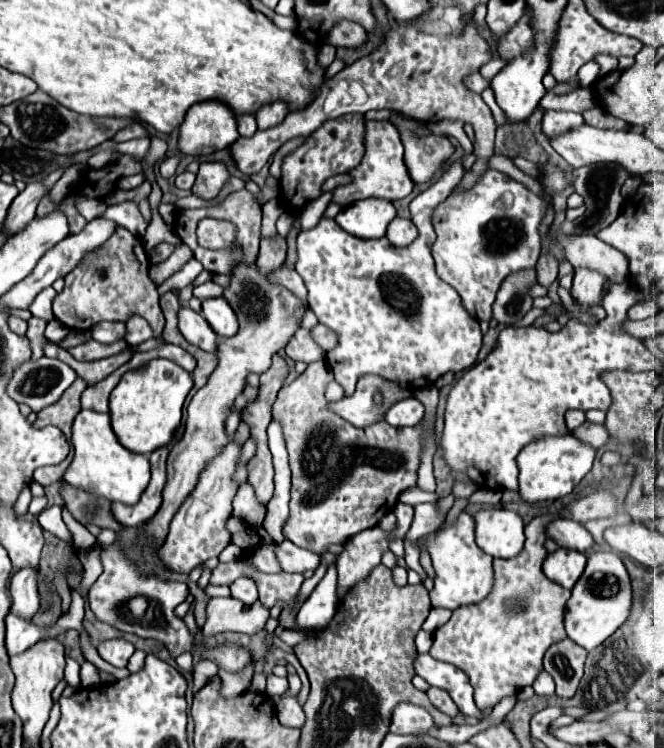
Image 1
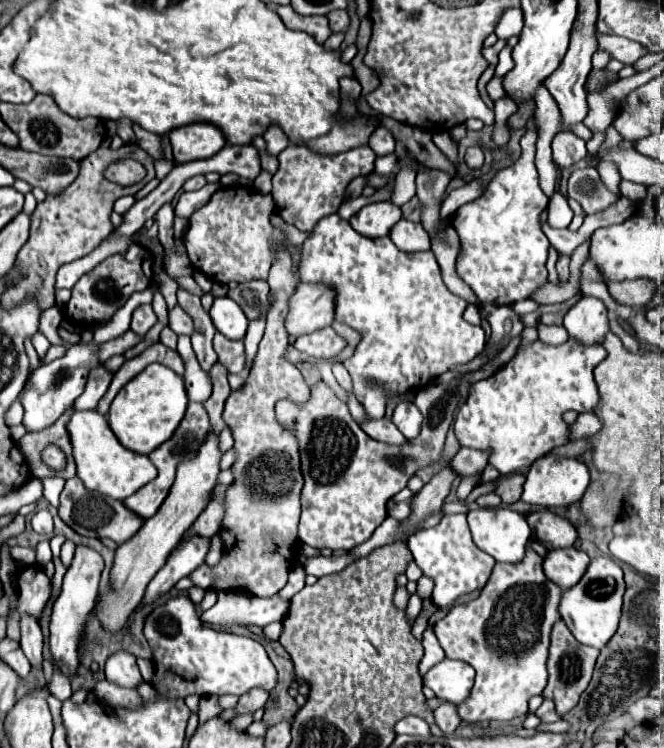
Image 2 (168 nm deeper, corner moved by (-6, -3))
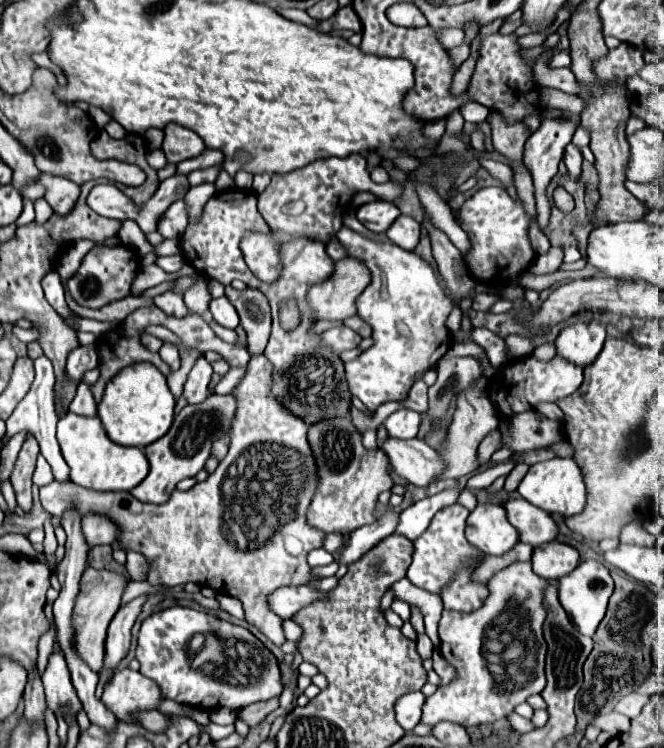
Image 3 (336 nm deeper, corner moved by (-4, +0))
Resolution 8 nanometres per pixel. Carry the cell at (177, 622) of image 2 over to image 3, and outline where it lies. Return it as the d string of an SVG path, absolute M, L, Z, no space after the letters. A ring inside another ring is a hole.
M175 605L149 615L141 623L135 657L141 665L139 671L157 681L165 699L205 711L219 707L239 711L283 693L281 669L275 655L251 631L191 607ZM197 633L203 635L201 647L193 647Z

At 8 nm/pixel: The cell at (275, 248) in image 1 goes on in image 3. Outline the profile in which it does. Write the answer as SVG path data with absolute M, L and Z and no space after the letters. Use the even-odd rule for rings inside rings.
M225 287L227 299L239 313L241 325L247 333L247 351L249 355L263 353L269 333L271 333L271 311L267 299L257 289L237 291L233 287Z

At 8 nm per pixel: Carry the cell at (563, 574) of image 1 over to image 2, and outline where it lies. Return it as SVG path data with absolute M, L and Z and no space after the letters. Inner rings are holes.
M577 548L551 550L543 562L545 576L565 590L573 588L581 580L587 566L589 566L589 556Z

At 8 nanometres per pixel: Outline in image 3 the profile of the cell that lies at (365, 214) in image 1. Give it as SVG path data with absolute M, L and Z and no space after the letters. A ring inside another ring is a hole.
M389 201L365 203L357 211L357 219L373 233L385 233L397 217L399 217L399 209Z

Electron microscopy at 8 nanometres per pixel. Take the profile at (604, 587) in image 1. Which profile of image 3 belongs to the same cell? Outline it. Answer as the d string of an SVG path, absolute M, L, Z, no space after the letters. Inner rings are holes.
M583 561L569 575L559 579L559 603L563 605L567 615L573 619L577 629L589 637L595 633L597 625L605 617L605 609L607 609L607 601L611 593L613 593L613 579L607 567L597 561Z

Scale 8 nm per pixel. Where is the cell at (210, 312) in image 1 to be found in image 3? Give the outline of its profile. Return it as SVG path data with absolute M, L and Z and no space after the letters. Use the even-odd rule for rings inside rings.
M219 297L219 299L213 299L211 305L209 305L209 311L213 315L213 319L221 325L221 327L227 327L227 329L235 329L239 325L239 315L235 311L235 307L229 303L227 297Z

